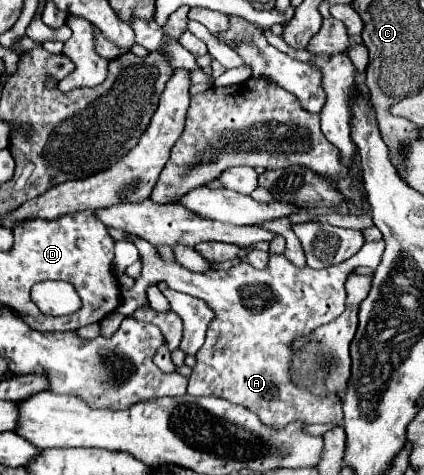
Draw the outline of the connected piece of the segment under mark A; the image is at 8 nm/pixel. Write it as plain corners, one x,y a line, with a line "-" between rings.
126,233
126,239
136,245
142,261
142,273
134,281
134,287
120,293
118,311
132,315
144,305
146,289
164,281
170,289
194,295
208,303
216,313
202,349
196,353
196,365
188,379
188,393
194,397
216,395
230,403
238,403
256,413
262,423
284,427
290,421
302,419
306,423
342,423
342,403
336,395
314,395
292,383
292,343
298,337
310,335
320,325
326,325
340,317
344,311
346,289
344,283
352,273
352,267
372,265
378,267
384,253
384,241
366,243
354,257
340,265
324,269
298,269
284,255
270,255
266,271
254,269
248,261
234,265
230,271
194,273
186,267
164,261
148,241

